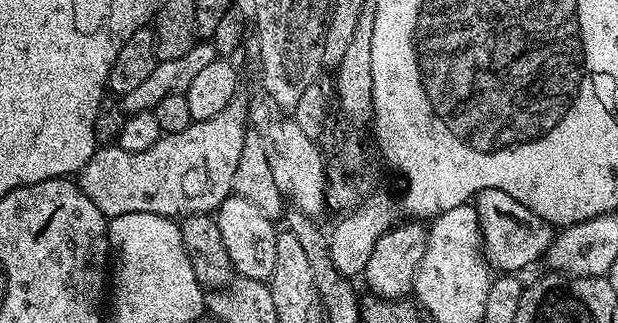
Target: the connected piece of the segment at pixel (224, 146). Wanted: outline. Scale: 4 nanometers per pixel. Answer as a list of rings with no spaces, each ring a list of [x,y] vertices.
[[[237,95],[229,103],[229,107],[225,107],[225,111],[220,111],[218,115],[213,115],[213,119],[208,121],[192,121],[189,127],[185,127],[185,131],[177,131],[176,133],[163,133],[159,142],[153,147],[149,147],[145,151],[125,151],[120,149],[118,144],[111,143],[106,147],[96,148],[95,153],[89,159],[89,163],[85,163],[85,167],[77,174],[77,184],[80,191],[89,198],[89,200],[102,211],[103,216],[110,219],[117,215],[133,215],[134,213],[152,213],[153,215],[161,215],[172,219],[184,219],[194,214],[214,214],[218,210],[219,205],[226,197],[232,196],[233,179],[237,173],[237,159],[241,159],[241,147],[245,147],[245,139],[249,132],[249,101],[243,98],[243,95]]]

